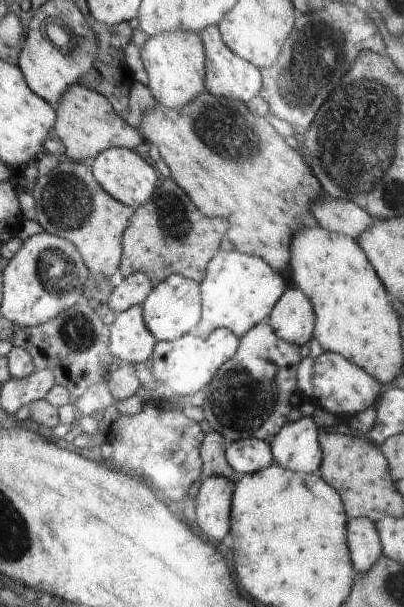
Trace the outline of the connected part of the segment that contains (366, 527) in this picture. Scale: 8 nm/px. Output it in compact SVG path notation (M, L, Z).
M347 519L346 538L351 563L357 574L368 572L383 555L376 525L370 519Z

